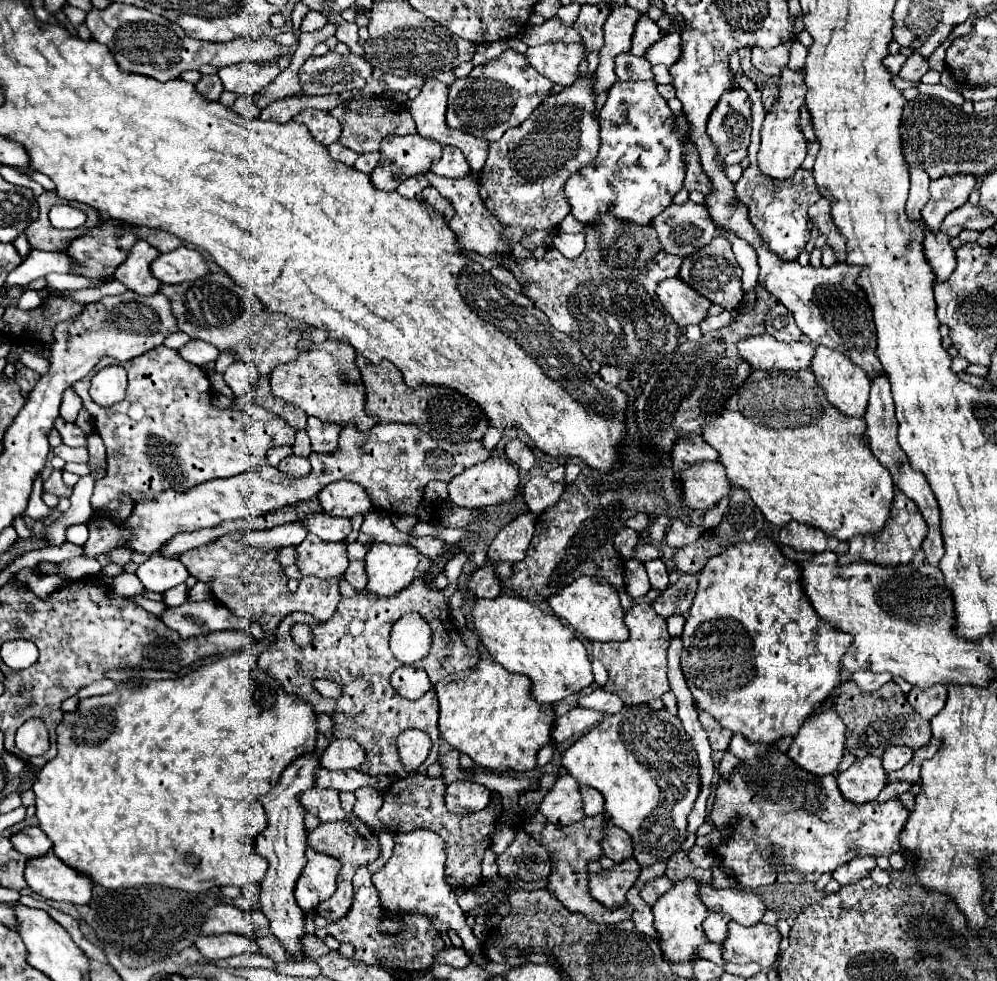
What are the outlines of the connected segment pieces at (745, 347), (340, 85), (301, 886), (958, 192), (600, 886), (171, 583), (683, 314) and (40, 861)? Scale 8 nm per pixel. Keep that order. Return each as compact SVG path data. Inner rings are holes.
M770 335L748 337L738 343L740 357L750 363L752 369L776 369L798 371L810 369L814 357L814 345L806 343L780 343Z
M328 51L322 57L308 57L300 67L302 95L330 95L362 89L370 75L372 67L364 57Z
M310 847L306 849L306 859L308 863L296 881L296 901L304 911L312 911L334 895L340 861L334 861L322 853L314 853Z
M964 173L948 175L948 177L940 177L932 181L930 199L920 211L928 229L936 231L942 225L946 213L958 209L960 205L968 201L968 195L974 187L976 187L974 175L964 175Z
M634 857L616 863L610 869L600 869L598 873L590 873L588 887L594 899L598 899L606 907L618 907L626 901L626 891L634 885L640 875L640 865Z
M160 553L150 555L148 561L144 561L138 567L136 575L148 591L158 591L158 593L168 591L190 577L188 569L176 557L164 557Z
M678 277L662 281L658 285L656 293L658 293L660 303L672 315L674 323L680 329L684 329L692 323L704 321L708 307L712 305L710 301L706 301L706 297L698 295L694 289L686 287L682 281L678 281Z
M52 851L46 857L28 859L24 875L30 889L42 899L86 905L92 897L92 879L86 873L70 869Z

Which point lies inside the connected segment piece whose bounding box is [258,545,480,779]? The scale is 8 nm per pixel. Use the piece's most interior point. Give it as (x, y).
(352, 649)

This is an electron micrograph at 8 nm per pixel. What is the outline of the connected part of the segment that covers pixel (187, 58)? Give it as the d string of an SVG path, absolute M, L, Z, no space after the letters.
M112 3L104 11L92 9L86 15L86 27L90 29L94 41L110 49L112 57L116 59L122 71L146 75L156 81L178 79L182 71L200 69L206 63L220 69L220 67L244 63L244 61L276 63L280 57L280 45L276 45L268 37L260 37L256 41L250 37L242 37L230 43L206 43L206 41L198 41L184 35L184 31L176 23L168 21L166 17L158 17L146 9L124 5L124 3Z

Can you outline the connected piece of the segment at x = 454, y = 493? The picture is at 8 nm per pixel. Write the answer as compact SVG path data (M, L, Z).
M490 457L470 469L466 469L464 473L456 475L450 483L448 483L448 493L450 493L450 501L458 507L464 509L486 509L490 505L498 505L502 501L510 501L516 491L518 491L518 483L520 483L520 473L514 465L510 465L506 459L496 459Z

